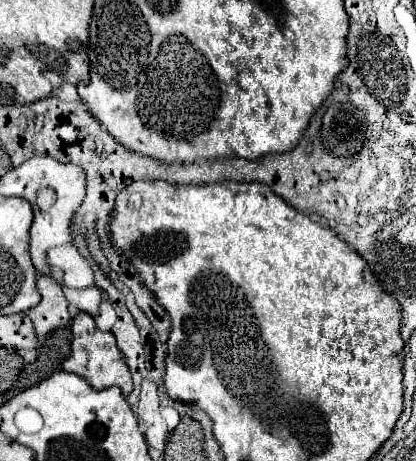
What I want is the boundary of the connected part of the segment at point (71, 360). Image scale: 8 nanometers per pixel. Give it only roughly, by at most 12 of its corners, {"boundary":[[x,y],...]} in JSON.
{"boundary":[[94,317],[72,319],[72,353],[62,369],[94,389],[132,391],[128,365]]}

